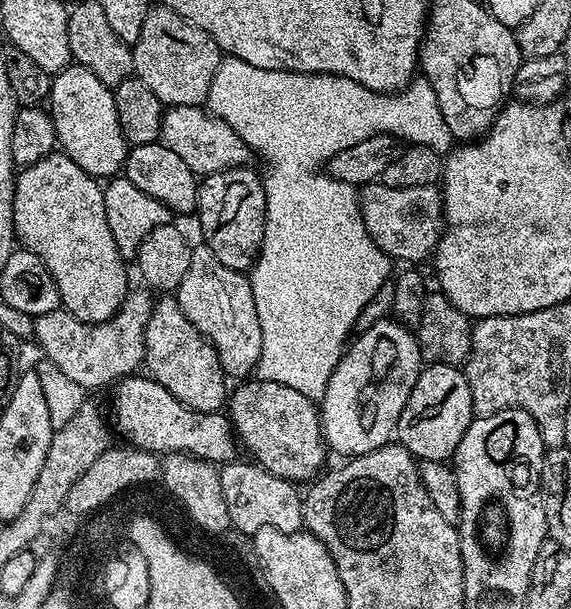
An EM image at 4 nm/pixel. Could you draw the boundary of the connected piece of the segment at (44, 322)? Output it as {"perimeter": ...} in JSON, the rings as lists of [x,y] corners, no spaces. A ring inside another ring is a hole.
{"perimeter":[[[128,292],[116,313],[100,325],[84,325],[62,307],[42,313],[35,318],[33,341],[43,348],[54,369],[79,383],[84,390],[92,391],[102,385],[114,386],[143,365],[145,323],[149,323],[153,297],[150,292],[142,292]]]}

